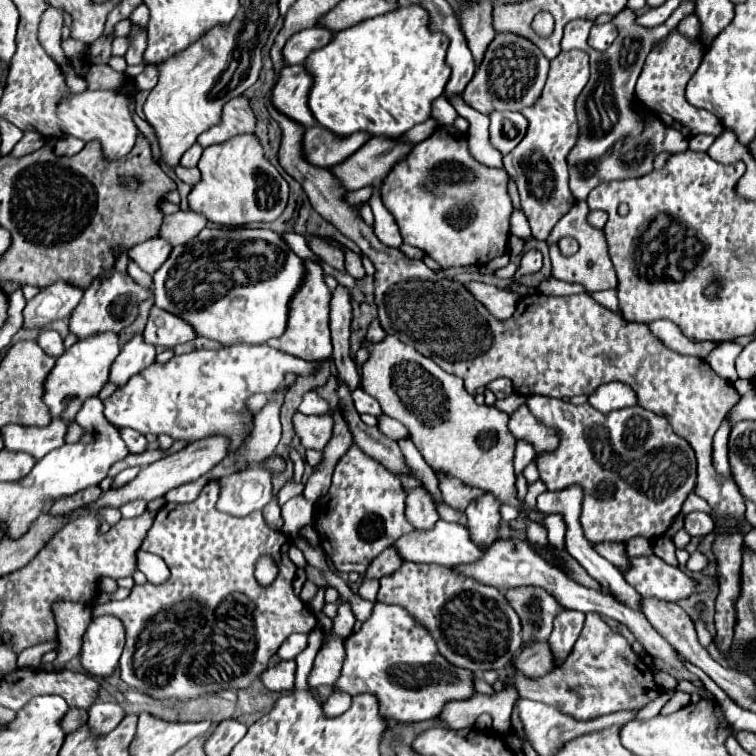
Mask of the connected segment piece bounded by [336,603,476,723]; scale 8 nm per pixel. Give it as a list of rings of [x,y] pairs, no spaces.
[[[376,603],[360,631],[352,633],[344,645],[346,661],[336,689],[350,695],[370,691],[380,703],[380,713],[402,723],[436,719],[444,711],[446,703],[464,701],[476,693],[472,671],[456,667],[446,659],[442,663],[442,655],[438,653],[430,631],[400,605]]]

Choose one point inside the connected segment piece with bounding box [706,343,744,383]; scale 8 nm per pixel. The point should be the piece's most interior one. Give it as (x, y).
(723, 358)

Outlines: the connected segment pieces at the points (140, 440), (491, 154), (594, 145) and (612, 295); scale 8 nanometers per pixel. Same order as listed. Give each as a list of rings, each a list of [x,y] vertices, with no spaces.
[[[126,429],[126,431],[120,431],[120,435],[122,435],[122,439],[126,441],[128,453],[134,455],[134,453],[144,453],[144,451],[146,451],[148,441],[146,441],[144,435],[138,435],[138,431],[130,431],[130,429]]]
[[[458,95],[458,99],[452,101],[452,107],[470,125],[468,127],[468,133],[466,133],[466,139],[468,139],[468,149],[470,149],[472,157],[476,161],[488,165],[488,167],[502,167],[502,153],[494,151],[494,147],[488,141],[488,123],[490,123],[488,115],[476,113],[472,107],[468,107],[460,99],[460,95]]]
[[[682,1],[666,23],[646,29],[634,23],[636,13],[626,7],[612,21],[620,27],[620,35],[608,47],[608,51],[600,53],[588,45],[584,47],[584,51],[590,55],[590,79],[576,99],[580,137],[568,155],[570,189],[576,199],[586,199],[588,193],[604,181],[632,179],[650,173],[652,161],[660,151],[680,153],[688,149],[688,139],[680,135],[676,129],[666,127],[656,117],[642,117],[642,113],[638,113],[640,109],[634,99],[634,85],[654,45],[654,39],[664,39],[678,27],[682,19],[686,19],[692,13],[694,1]]]
[[[610,289],[610,291],[598,291],[592,299],[594,299],[594,301],[598,301],[600,305],[604,305],[606,309],[614,311],[614,313],[620,313],[618,297],[616,297],[616,289]]]

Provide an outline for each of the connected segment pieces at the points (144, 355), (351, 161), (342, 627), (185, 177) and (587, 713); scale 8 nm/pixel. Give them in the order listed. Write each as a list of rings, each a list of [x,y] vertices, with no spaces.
[[[138,331],[122,347],[122,351],[118,355],[118,361],[114,361],[114,367],[110,371],[110,381],[114,385],[122,387],[132,375],[144,371],[154,361],[156,361],[156,347],[148,345],[142,337],[142,331]]]
[[[370,139],[342,165],[332,167],[332,171],[338,175],[338,179],[342,179],[342,185],[348,191],[376,185],[390,173],[396,163],[400,163],[412,151],[412,147],[412,143],[402,139]]]
[[[340,603],[338,607],[338,617],[334,619],[334,629],[332,633],[334,635],[340,635],[340,637],[348,637],[352,633],[352,627],[354,627],[354,613],[352,613],[352,607],[348,603]]]
[[[176,167],[176,175],[184,181],[184,183],[188,183],[188,185],[196,185],[198,181],[200,181],[200,171],[198,171],[198,167],[192,167],[192,169],[186,169],[186,167]]]
[[[586,615],[582,635],[560,667],[538,679],[516,675],[514,685],[520,697],[552,705],[580,721],[616,711],[642,709],[664,693],[664,689],[654,681],[652,667],[646,665],[644,659],[632,651],[628,641],[620,633],[614,633],[600,615]]]

